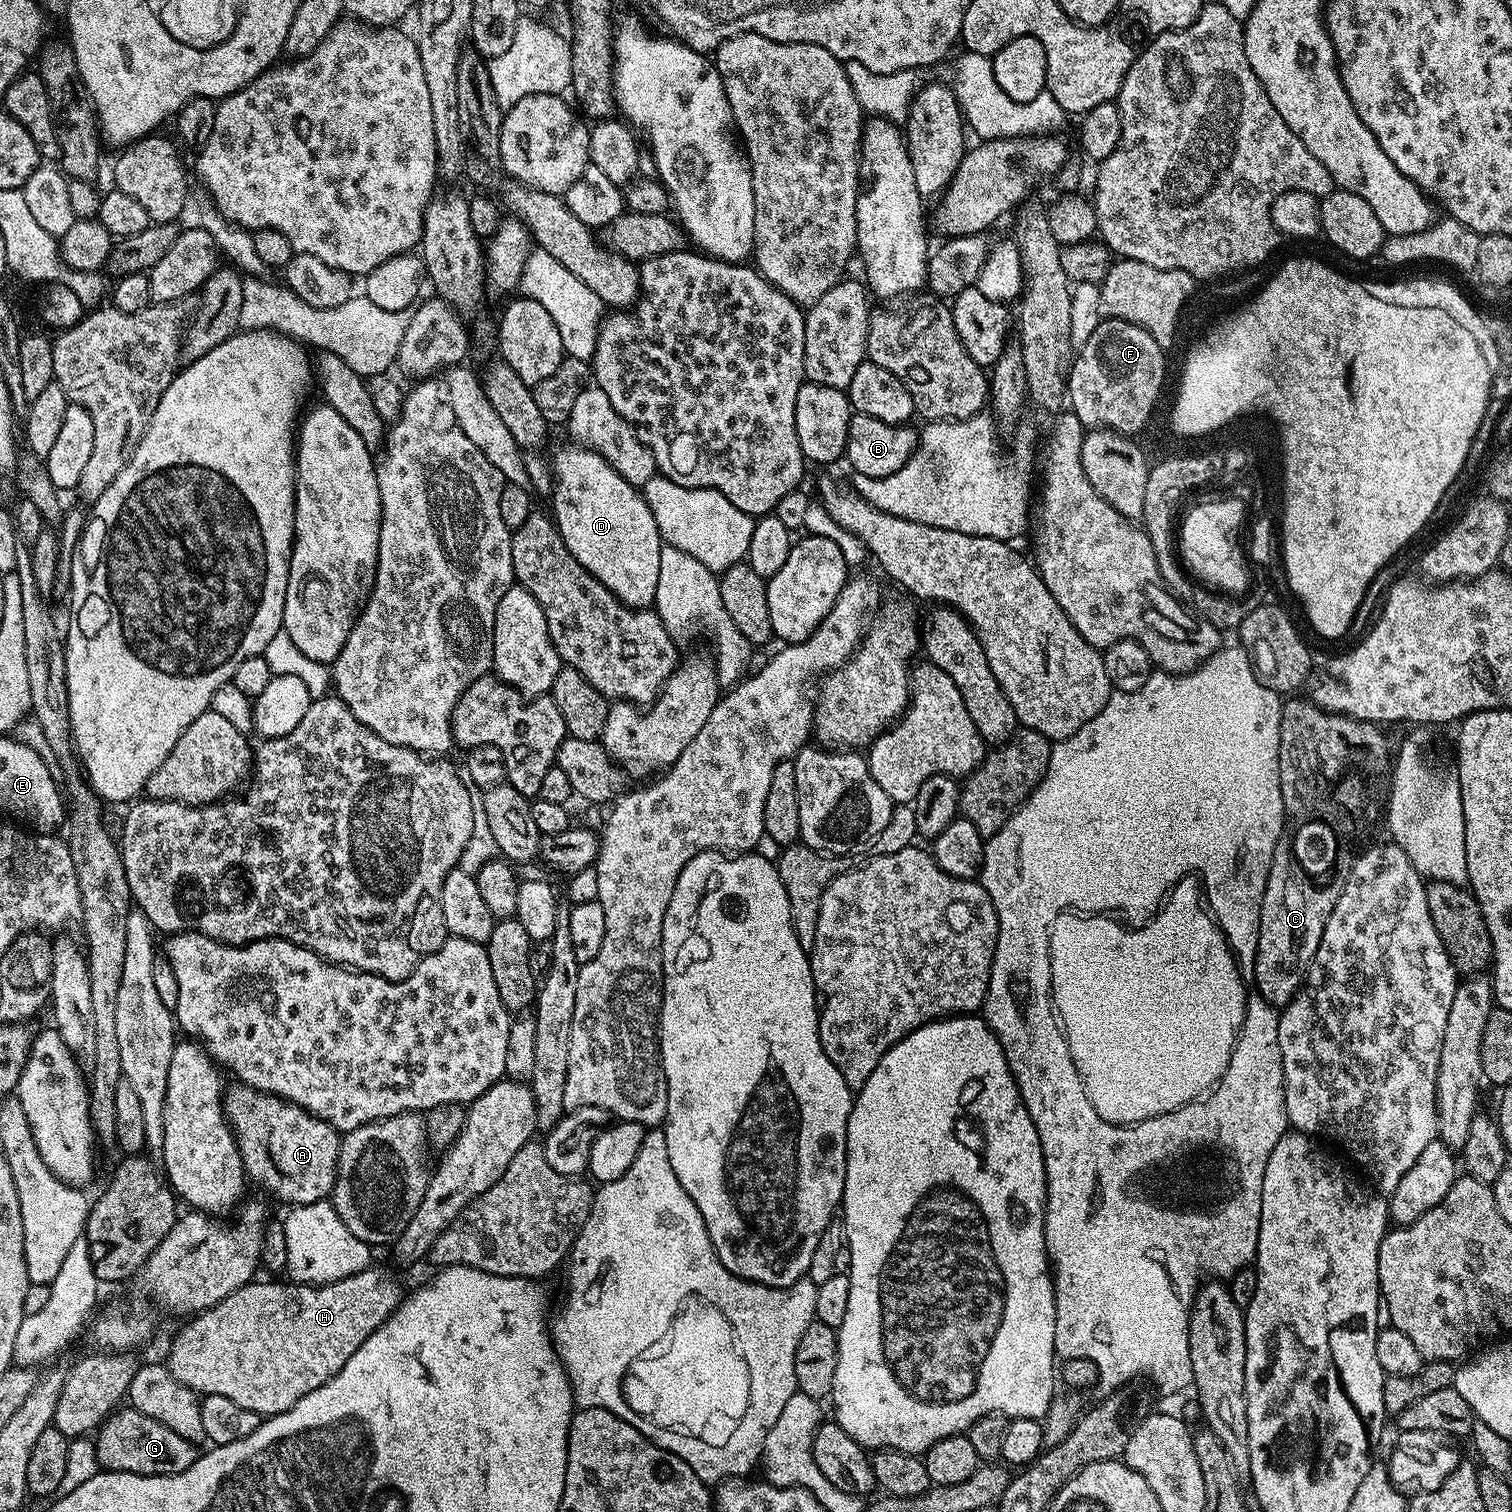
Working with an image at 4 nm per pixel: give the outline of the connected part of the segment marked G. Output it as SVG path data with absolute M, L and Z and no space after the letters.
M131 1406L113 1411L100 1424L94 1441L99 1467L112 1474L129 1472L143 1476L169 1476L194 1466L198 1455L197 1445L174 1434L170 1426L162 1426L162 1422L154 1422L154 1418L142 1414Z

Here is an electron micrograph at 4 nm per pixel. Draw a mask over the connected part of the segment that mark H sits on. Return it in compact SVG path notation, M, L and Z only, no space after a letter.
M369 1266L366 1270L350 1278L342 1278L333 1284L297 1284L295 1282L244 1284L238 1290L234 1290L234 1294L222 1298L222 1302L218 1302L213 1308L205 1308L204 1311L195 1313L189 1319L192 1321L172 1340L172 1349L166 1357L168 1369L172 1371L174 1378L178 1378L178 1382L182 1382L188 1388L193 1388L196 1393L204 1396L222 1394L222 1398L230 1398L230 1402L238 1402L238 1406L246 1410L254 1410L262 1418L276 1416L279 1412L290 1410L294 1402L298 1402L298 1398L310 1394L310 1390L318 1390L318 1386L334 1378L334 1374L338 1374L338 1370L346 1366L350 1354L354 1354L354 1350L358 1350L358 1346L362 1346L362 1342L366 1342L366 1338L370 1338L370 1334L374 1334L374 1330L378 1330L378 1326L382 1326L382 1322L386 1322L386 1318L390 1318L390 1314L399 1306L402 1299L399 1282L386 1269L376 1267Z

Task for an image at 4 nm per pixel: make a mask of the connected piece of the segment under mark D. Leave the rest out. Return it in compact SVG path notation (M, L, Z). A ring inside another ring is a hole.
M583 447L580 452L560 452L550 462L550 476L560 485L552 492L552 509L550 515L560 531L560 537L566 542L570 554L582 562L582 566L610 594L614 594L627 608L652 608L655 602L656 562L658 551L658 533L654 514L649 512L648 503L644 501L643 491L635 488L606 458Z

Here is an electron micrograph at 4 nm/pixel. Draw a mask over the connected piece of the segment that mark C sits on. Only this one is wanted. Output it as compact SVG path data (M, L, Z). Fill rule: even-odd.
M1281 838L1274 846L1274 858L1270 862L1270 874L1266 878L1266 890L1262 894L1262 914L1258 930L1258 950L1252 976L1256 980L1255 991L1268 1004L1289 1004L1300 990L1308 967L1322 942L1326 922L1340 897L1341 885L1328 884L1319 888L1317 881L1304 872L1292 853L1291 839Z

